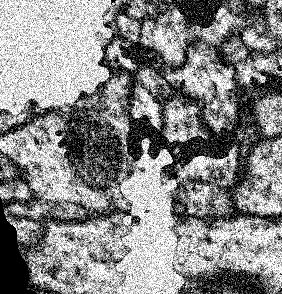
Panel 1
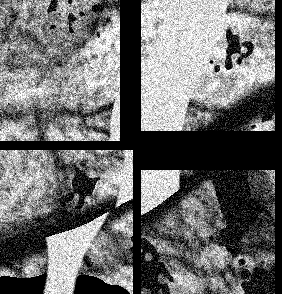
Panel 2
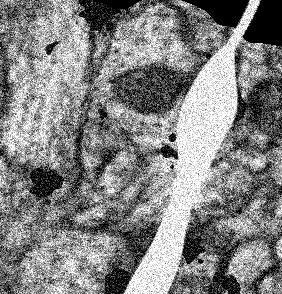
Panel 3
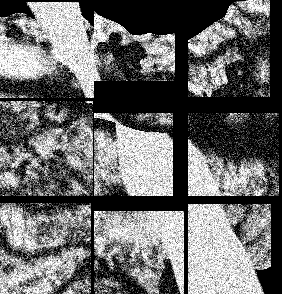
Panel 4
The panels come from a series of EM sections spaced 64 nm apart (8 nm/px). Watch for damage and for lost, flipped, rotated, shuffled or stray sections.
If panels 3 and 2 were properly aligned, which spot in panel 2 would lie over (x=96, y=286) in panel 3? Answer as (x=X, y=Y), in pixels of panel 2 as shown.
(x=14, y=203)

